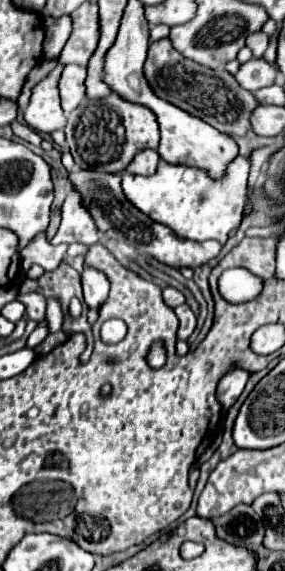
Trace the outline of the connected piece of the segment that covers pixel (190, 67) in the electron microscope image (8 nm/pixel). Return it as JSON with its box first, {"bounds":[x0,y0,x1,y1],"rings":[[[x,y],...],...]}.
{"bounds":[144,39,258,137],"rings":[[[162,39],[150,43],[148,59],[144,65],[144,75],[154,89],[154,93],[168,103],[188,111],[190,115],[206,121],[214,129],[230,137],[244,137],[250,131],[250,115],[254,107],[258,107],[258,99],[254,93],[242,91],[238,81],[228,71],[216,71],[208,67],[200,67],[190,59],[184,59],[170,43],[170,39]]]}

